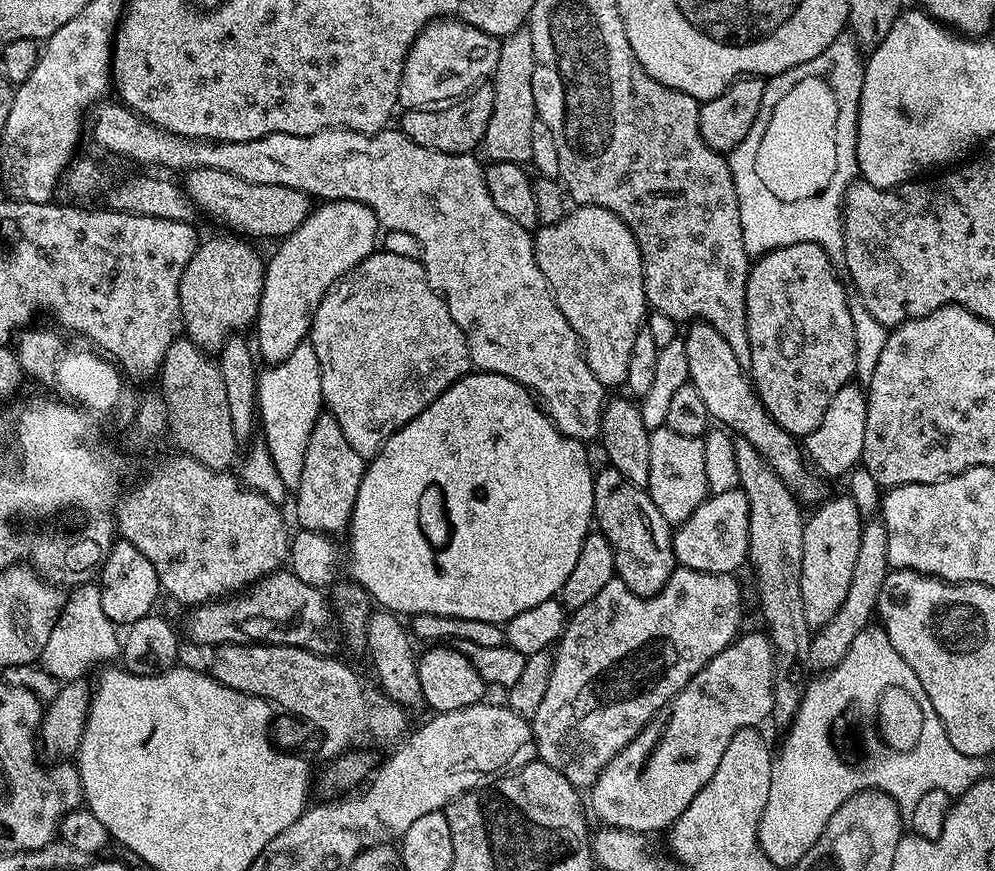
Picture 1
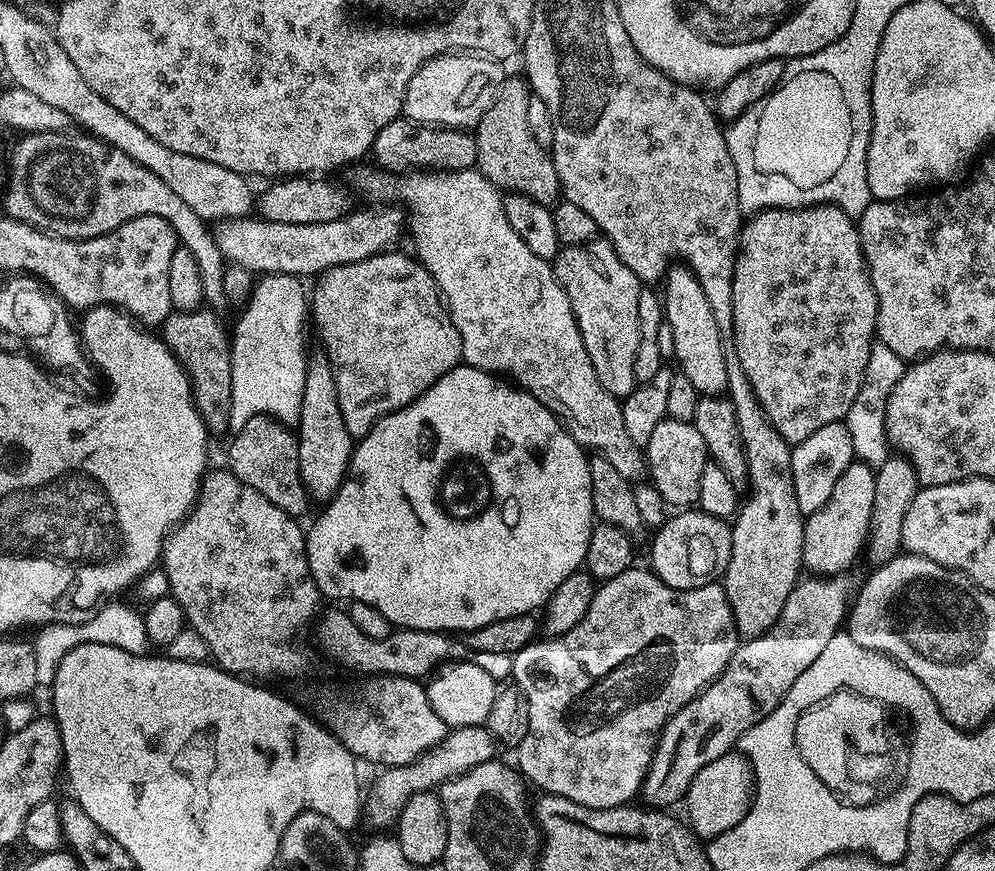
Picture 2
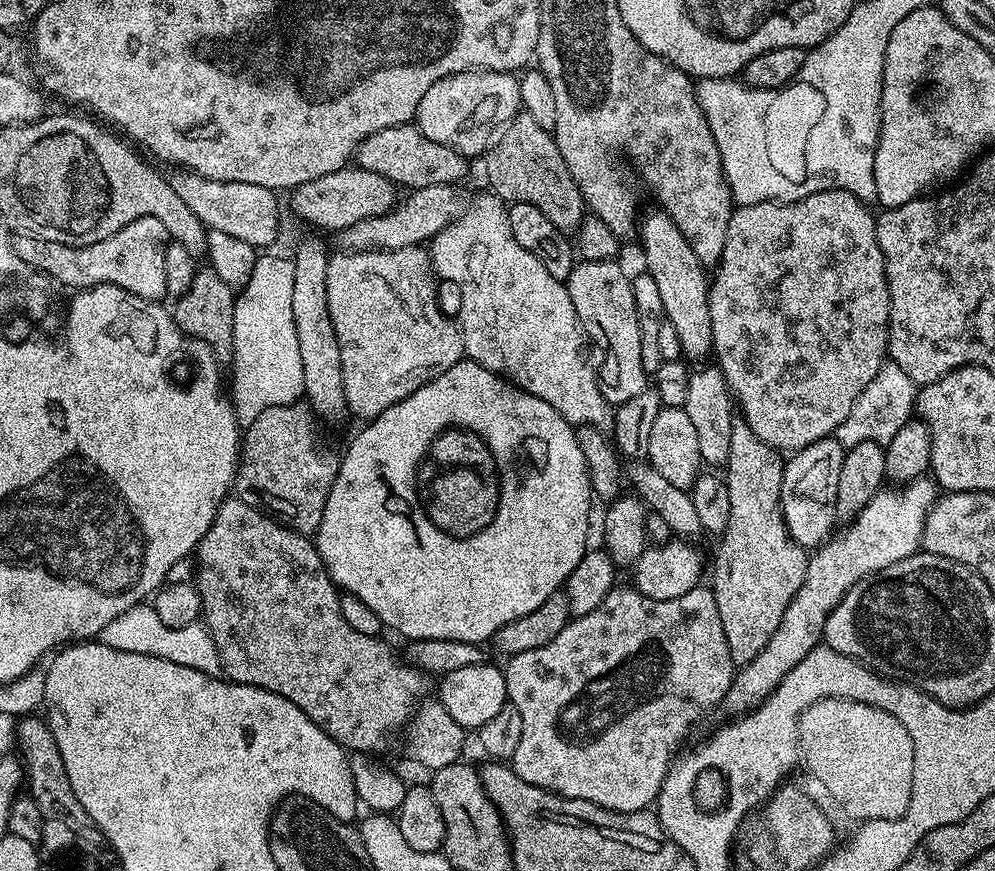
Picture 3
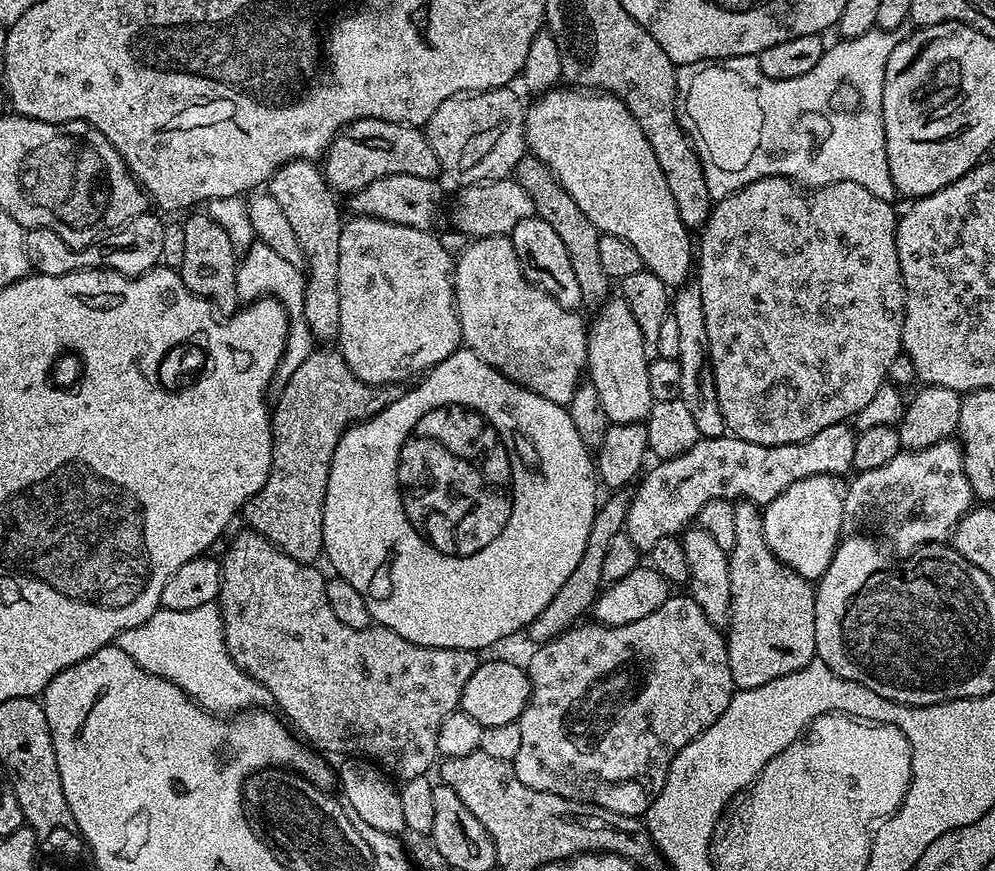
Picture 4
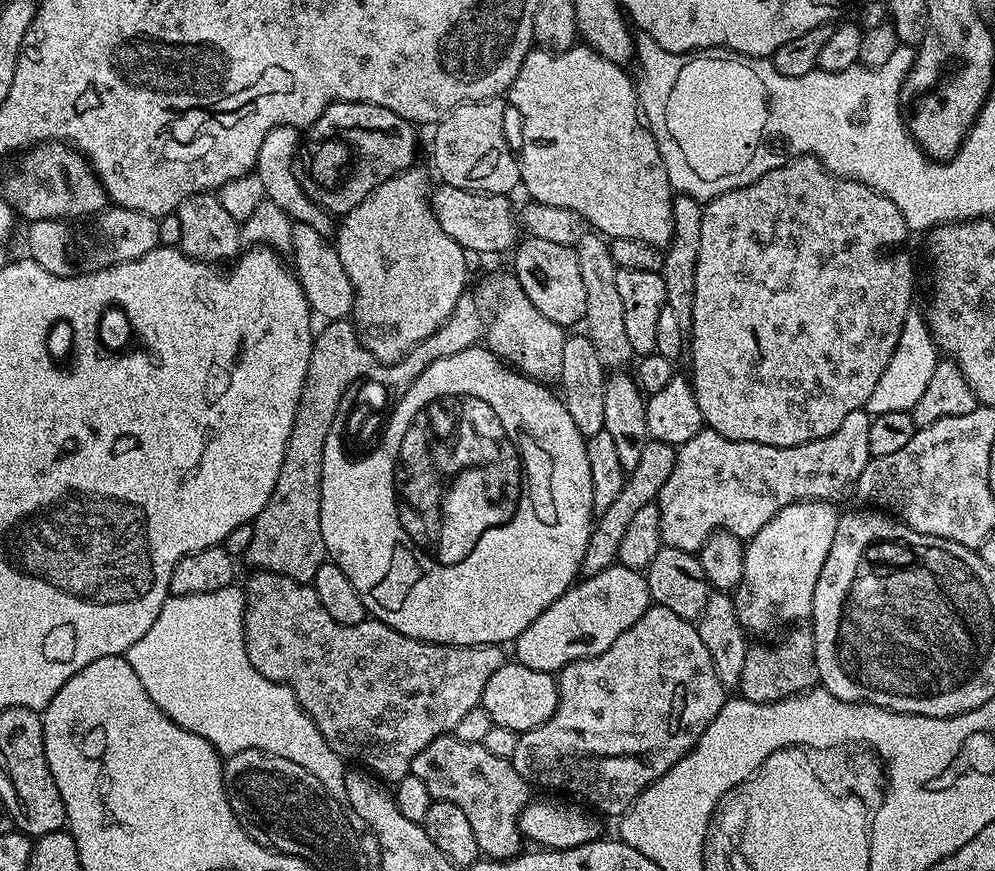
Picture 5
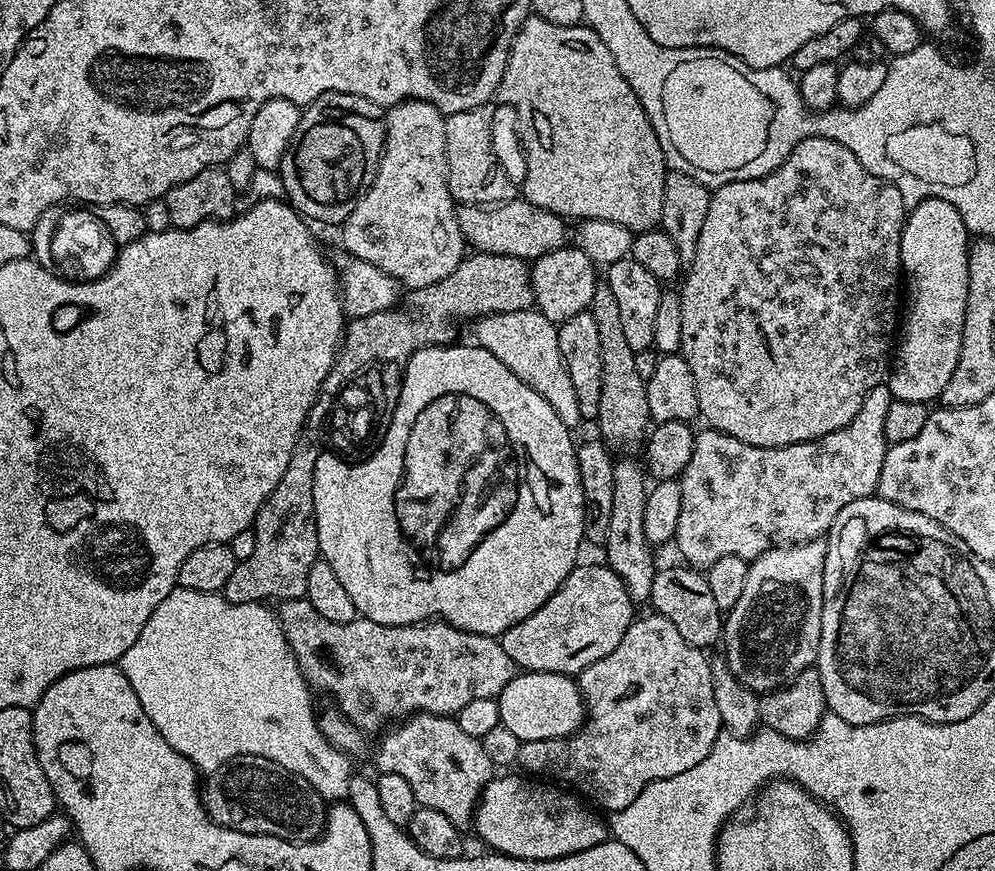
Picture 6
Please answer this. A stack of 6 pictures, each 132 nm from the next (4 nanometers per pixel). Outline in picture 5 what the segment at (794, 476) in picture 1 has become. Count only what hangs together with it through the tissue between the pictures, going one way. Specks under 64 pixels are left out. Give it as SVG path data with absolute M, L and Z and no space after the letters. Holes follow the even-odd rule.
M580 42L570 49L561 52L549 51L544 47L533 47L532 51L526 54L522 62L522 70L514 78L514 82L508 87L506 100L516 107L520 115L520 148L518 144L518 159L520 161L520 182L523 191L528 191L533 201L546 206L562 206L562 210L574 210L584 219L585 225L592 224L597 233L605 237L617 240L618 238L634 238L638 242L646 242L650 246L661 250L667 249L668 243L674 234L674 214L672 213L672 202L674 193L672 183L668 181L669 165L662 162L660 151L656 145L655 138L649 132L647 123L642 119L640 105L636 94L636 86L633 77L624 73L625 69L619 64L610 62L602 54L598 54L587 44Z

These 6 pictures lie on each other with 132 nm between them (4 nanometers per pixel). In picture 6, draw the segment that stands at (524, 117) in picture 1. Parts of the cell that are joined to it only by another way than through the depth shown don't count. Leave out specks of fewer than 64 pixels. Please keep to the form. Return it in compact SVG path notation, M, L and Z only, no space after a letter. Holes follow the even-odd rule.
M607 282L597 283L590 311L594 322L598 322L598 338L602 345L602 398L598 398L598 414L594 418L594 424L600 427L599 439L612 450L643 445L652 420L646 398L648 386L642 374L638 374L638 366L634 366L636 352L626 343L618 305Z

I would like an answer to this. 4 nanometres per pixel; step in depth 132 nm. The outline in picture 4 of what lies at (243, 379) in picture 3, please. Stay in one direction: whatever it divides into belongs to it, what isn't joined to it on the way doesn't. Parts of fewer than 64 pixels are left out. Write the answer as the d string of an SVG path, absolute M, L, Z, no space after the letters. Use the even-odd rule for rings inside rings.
M257 240L243 253L236 269L237 301L251 302L271 298L288 311L286 350L280 359L275 378L275 383L280 386L292 377L294 370L298 370L298 366L302 366L302 362L306 362L306 358L310 358L310 354L314 351L314 337L304 313L305 279L305 273L300 268L291 265L286 258L279 257L274 250Z

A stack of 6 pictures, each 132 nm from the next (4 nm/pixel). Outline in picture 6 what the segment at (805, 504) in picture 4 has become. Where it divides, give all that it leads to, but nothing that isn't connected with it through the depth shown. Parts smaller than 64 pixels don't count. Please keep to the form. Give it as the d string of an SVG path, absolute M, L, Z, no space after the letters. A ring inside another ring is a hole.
M827 539L808 540L804 544L785 544L766 550L757 558L751 561L746 574L746 586L742 589L742 598L734 602L734 606L726 613L722 620L722 655L728 661L730 670L742 686L746 686L750 691L757 694L767 694L783 688L790 681L802 674L802 670L813 667L816 656L820 653L820 639L822 638L822 602L824 601L824 563L826 562L826 550L828 549Z

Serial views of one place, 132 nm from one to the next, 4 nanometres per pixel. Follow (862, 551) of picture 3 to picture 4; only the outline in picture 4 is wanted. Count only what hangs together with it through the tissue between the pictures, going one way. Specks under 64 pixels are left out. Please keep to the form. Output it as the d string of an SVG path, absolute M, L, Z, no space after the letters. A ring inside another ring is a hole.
M955 439L942 440L934 446L926 446L913 452L901 450L886 466L874 466L874 470L856 472L844 489L844 518L849 525L861 524L861 529L876 534L880 531L900 554L911 554L926 544L944 542L951 537L956 523L972 511L974 497L964 469L964 451Z

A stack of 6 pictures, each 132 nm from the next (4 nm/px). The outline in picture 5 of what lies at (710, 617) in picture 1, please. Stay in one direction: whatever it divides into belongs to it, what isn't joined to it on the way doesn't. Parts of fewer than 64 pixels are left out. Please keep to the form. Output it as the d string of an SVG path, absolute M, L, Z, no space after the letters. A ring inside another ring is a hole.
M649 606L646 614L642 614L642 618L638 618L638 622L634 622L634 626L630 626L630 630L626 630L622 634L618 634L618 638L614 638L614 646L610 646L610 650L602 650L602 654L591 656L585 660L575 660L560 669L558 687L560 689L558 706L551 718L542 726L520 733L518 746L511 759L514 770L530 786L536 787L537 784L540 788L553 788L556 791L553 793L579 798L591 805L597 813L603 814L605 817L607 817L606 815L613 816L613 818L619 818L629 811L633 802L658 777L669 772L693 748L696 739L703 734L706 726L710 726L710 722L716 717L718 710L722 710L726 699L726 689L722 686L722 682L718 682L718 674L714 672L714 662L710 660L710 650L706 650L706 645L702 642L695 623L686 618L678 618L678 614L674 614L674 610L666 610L659 606Z

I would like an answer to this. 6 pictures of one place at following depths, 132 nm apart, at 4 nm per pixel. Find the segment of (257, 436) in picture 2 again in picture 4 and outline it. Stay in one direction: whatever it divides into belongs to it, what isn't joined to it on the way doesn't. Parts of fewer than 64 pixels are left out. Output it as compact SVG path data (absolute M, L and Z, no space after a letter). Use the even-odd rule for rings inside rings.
M332 346L317 347L294 370L292 377L279 389L280 397L275 397L272 413L272 465L270 474L266 478L266 486L258 490L242 509L242 520L249 529L257 532L259 536L265 536L267 540L278 550L282 550L290 558L294 558L300 564L312 564L316 559L321 559L324 550L322 538L322 514L324 513L324 499L326 498L326 486L330 478L330 466L334 458L334 450L342 438L342 434L353 424L367 420L369 416L375 416L382 411L387 404L398 402L402 398L405 389L399 384L385 384L373 387L362 382L346 366L343 356Z

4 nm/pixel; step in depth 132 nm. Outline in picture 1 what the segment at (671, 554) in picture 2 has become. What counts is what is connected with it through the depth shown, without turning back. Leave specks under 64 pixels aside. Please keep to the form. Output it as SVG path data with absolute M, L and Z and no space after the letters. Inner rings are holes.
M737 490L709 495L708 499L673 531L672 549L677 565L699 572L735 573L740 563L748 560L748 523L750 510L743 492Z

